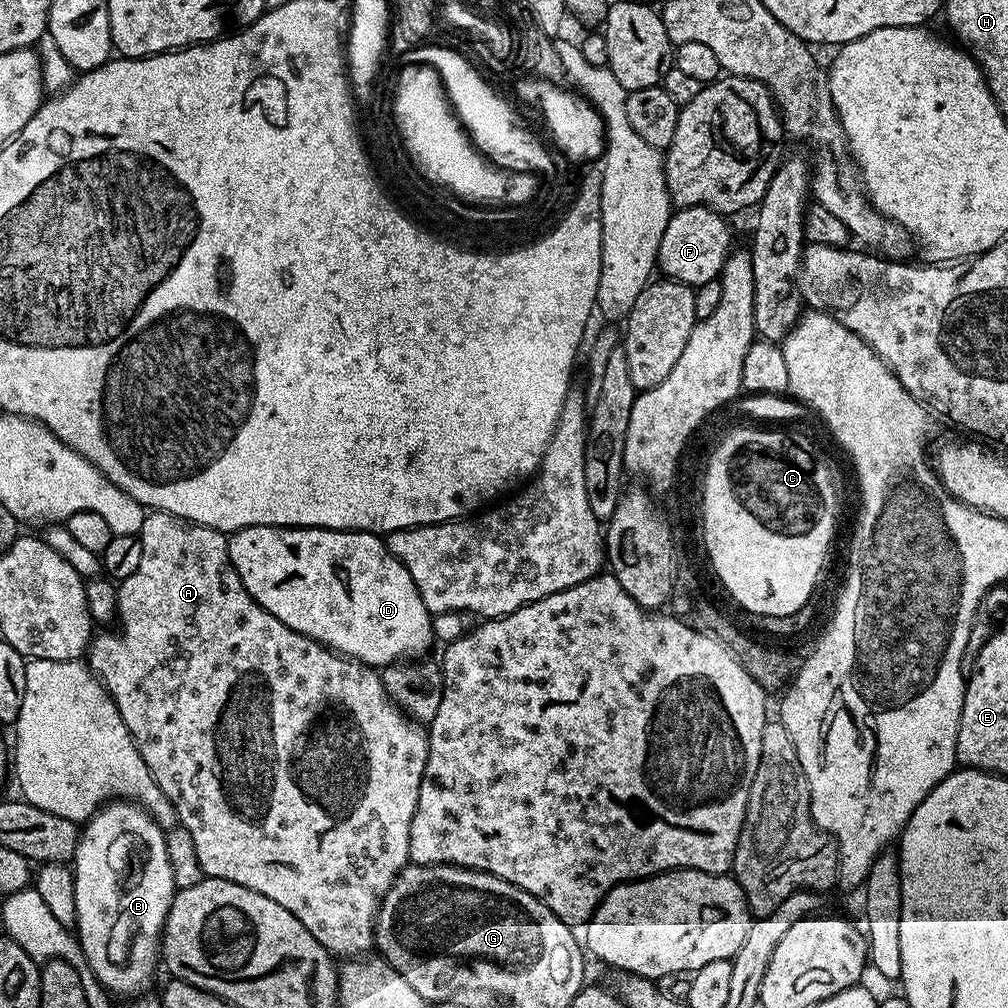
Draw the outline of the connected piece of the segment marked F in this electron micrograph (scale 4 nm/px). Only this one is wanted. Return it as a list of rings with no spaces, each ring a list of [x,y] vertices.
[[[703,204],[693,208],[676,208],[666,222],[656,255],[656,268],[664,271],[661,273],[667,279],[686,284],[693,290],[717,279],[728,261],[728,253],[734,248],[732,232],[724,220],[727,219],[721,213],[705,208]]]

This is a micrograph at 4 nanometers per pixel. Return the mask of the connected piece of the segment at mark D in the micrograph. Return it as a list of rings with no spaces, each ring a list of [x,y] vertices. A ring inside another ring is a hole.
[[[251,524],[248,528],[237,528],[235,532],[228,536],[228,553],[230,562],[242,578],[242,586],[251,596],[261,604],[274,618],[278,618],[290,630],[300,632],[303,636],[308,636],[316,640],[326,648],[331,648],[333,652],[347,656],[349,660],[359,660],[360,663],[369,665],[377,670],[397,662],[408,662],[413,658],[420,658],[432,644],[432,620],[433,613],[426,610],[426,602],[422,602],[422,596],[414,586],[410,578],[410,572],[390,554],[387,543],[375,532],[354,532],[351,530],[341,530],[339,528],[294,528],[291,526],[277,526],[274,524]]]

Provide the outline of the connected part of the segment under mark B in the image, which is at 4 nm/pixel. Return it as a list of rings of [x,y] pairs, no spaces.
[[[113,800],[87,820],[76,844],[74,898],[78,902],[78,914],[74,932],[86,954],[86,962],[90,962],[90,970],[94,970],[96,981],[109,993],[121,992],[124,998],[143,993],[156,972],[156,964],[158,968],[162,960],[164,923],[172,897],[178,891],[164,832],[162,825],[139,804]]]

